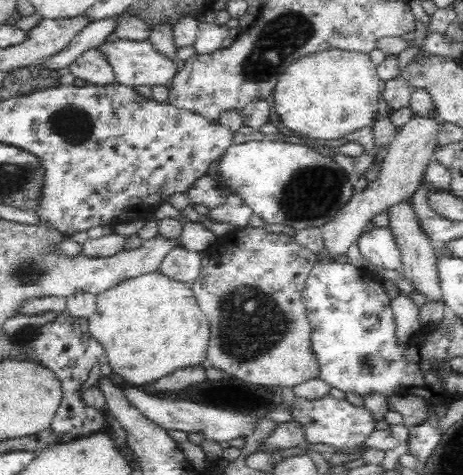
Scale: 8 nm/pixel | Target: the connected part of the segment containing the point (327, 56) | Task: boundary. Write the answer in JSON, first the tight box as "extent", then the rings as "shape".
{"extent":[271,50,381,140],"shape":[[[321,50],[307,54],[287,68],[271,102],[283,126],[297,136],[313,140],[339,140],[349,132],[359,132],[377,116],[381,78],[369,54],[355,50]]]}

